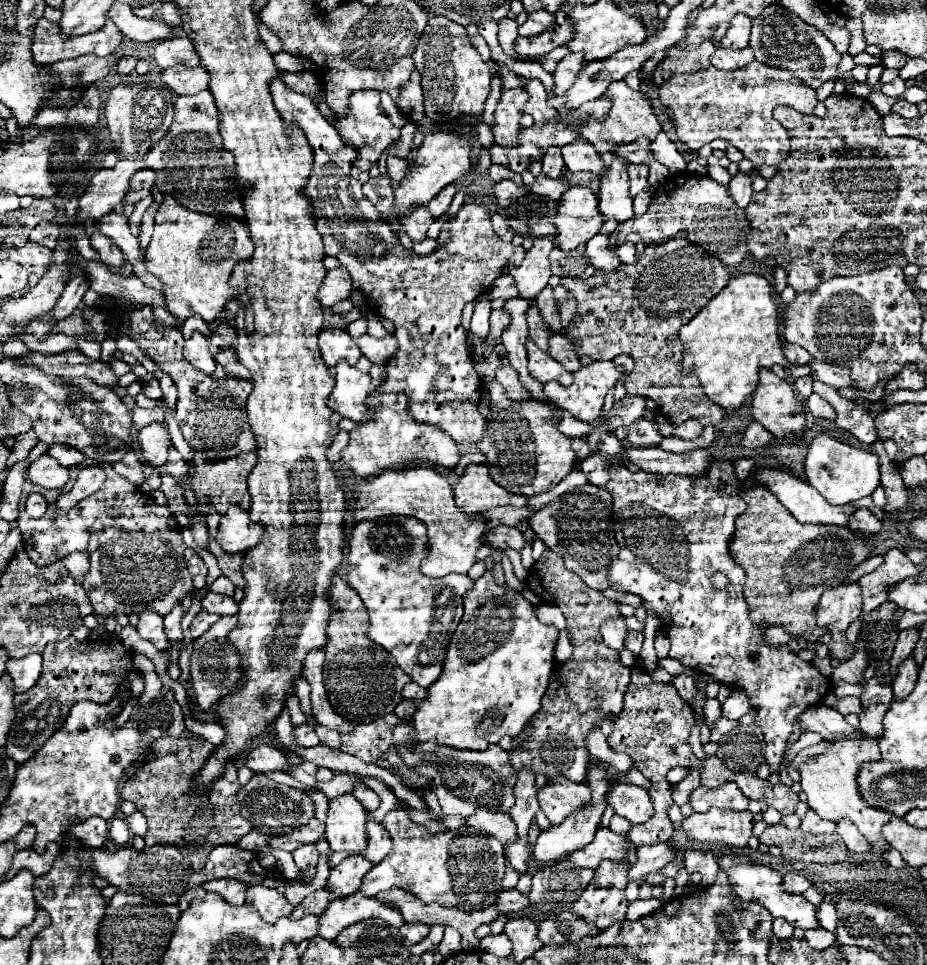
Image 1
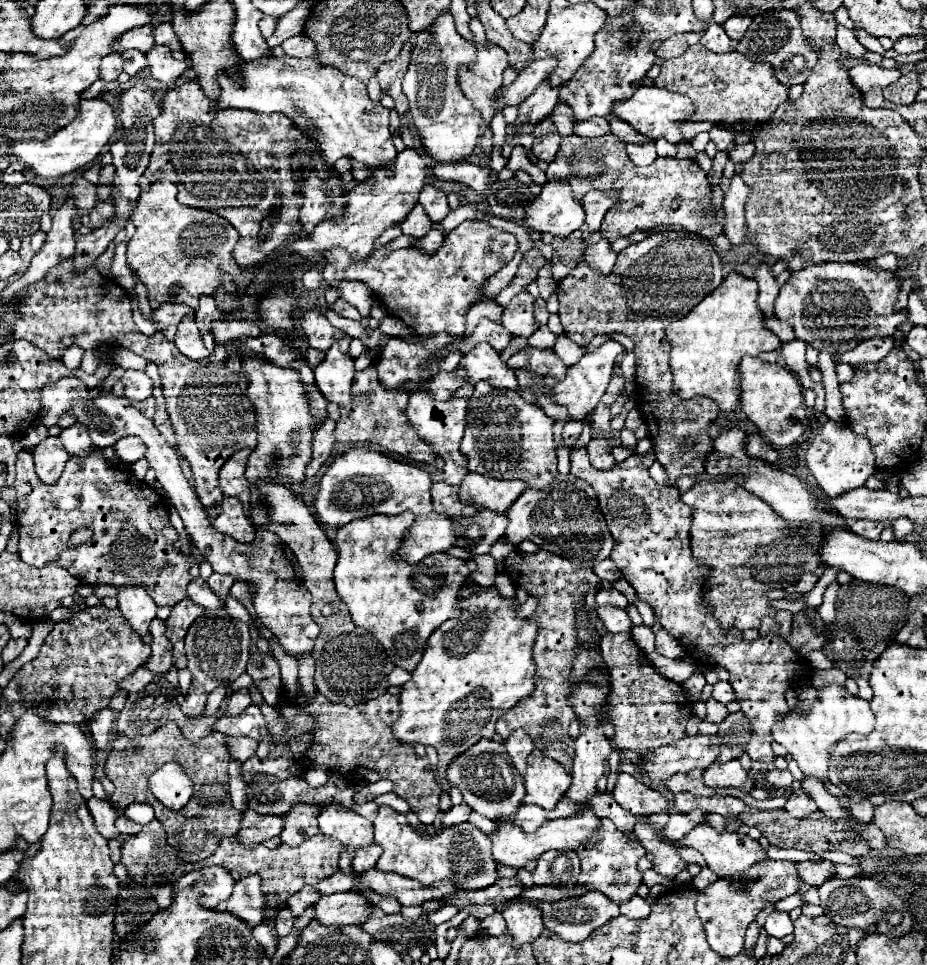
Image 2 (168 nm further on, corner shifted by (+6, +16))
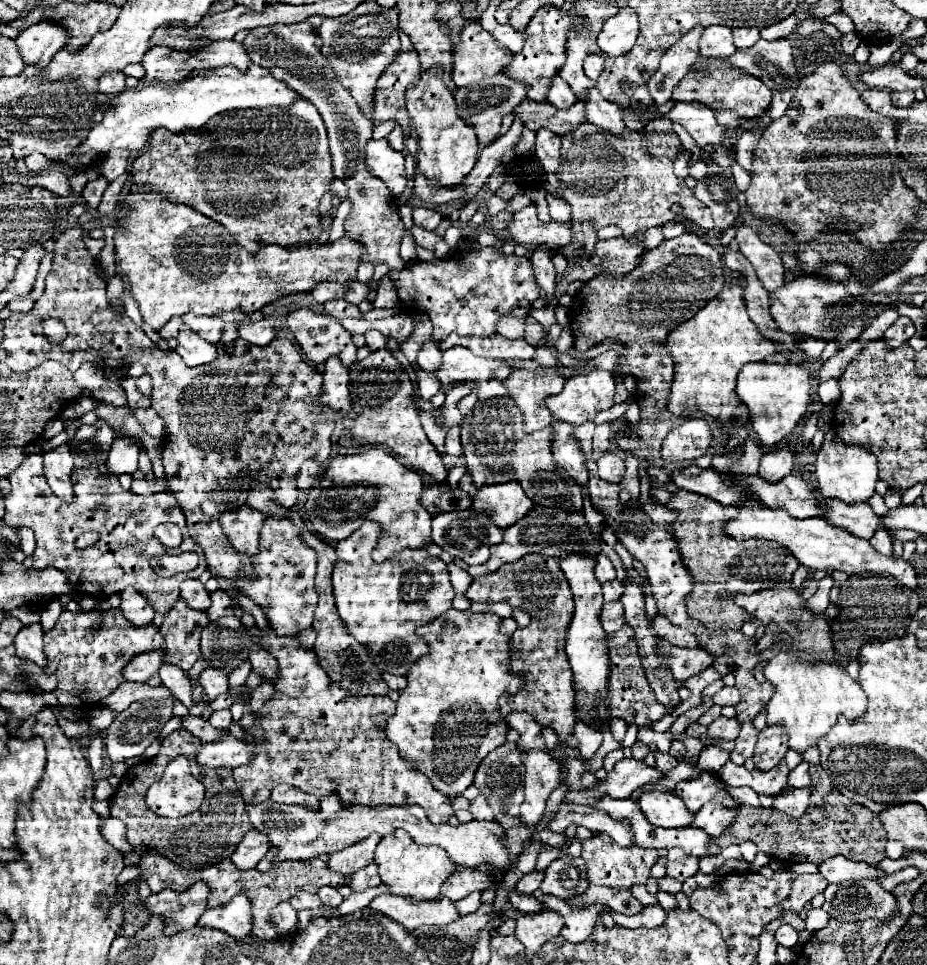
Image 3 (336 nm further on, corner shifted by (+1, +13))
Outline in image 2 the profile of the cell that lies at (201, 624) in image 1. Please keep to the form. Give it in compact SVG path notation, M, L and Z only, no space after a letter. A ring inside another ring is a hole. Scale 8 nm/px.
M190 598L180 600L168 620L166 620L166 636L172 642L172 658L174 658L174 666L186 666L186 652L184 640L190 624L204 614L204 608L200 608L198 604L194 604Z

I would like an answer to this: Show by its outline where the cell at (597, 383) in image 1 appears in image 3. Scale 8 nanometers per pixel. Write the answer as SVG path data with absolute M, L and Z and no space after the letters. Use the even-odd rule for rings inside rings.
M593 369L589 373L579 373L579 375L569 377L563 391L559 395L551 395L549 399L545 399L545 405L559 421L567 421L571 425L583 425L585 421L593 421L599 411L609 409L613 405L615 385L617 385L617 381L611 371Z

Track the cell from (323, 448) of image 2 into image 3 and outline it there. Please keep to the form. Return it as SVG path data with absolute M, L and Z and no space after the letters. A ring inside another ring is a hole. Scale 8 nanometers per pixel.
M307 459L301 469L299 469L299 477L297 477L297 487L299 489L311 489L315 487L315 481L321 479L323 471L321 471L321 465L313 459Z

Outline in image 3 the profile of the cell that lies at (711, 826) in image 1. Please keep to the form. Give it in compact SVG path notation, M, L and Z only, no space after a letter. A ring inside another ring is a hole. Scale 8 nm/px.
M703 773L697 781L683 781L679 783L677 789L679 797L683 799L683 803L687 803L687 809L691 813L697 813L705 803L718 802L725 803L725 805L733 805L735 801L731 799L731 795L727 795L721 789L721 779L717 777L717 773ZM715 779L717 783L714 783Z

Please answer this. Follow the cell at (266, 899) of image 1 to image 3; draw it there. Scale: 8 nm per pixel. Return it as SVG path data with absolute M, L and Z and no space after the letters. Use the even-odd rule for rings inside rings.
M235 895L229 903L207 909L197 921L197 925L221 929L235 939L243 939L245 935L249 937L253 933L253 915L251 915L249 897Z

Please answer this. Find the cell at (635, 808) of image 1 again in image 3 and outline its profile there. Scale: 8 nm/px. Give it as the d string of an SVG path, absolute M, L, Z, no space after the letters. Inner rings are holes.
M647 791L637 799L645 819L657 827L687 827L693 821L693 813L687 811L681 797L675 793Z

